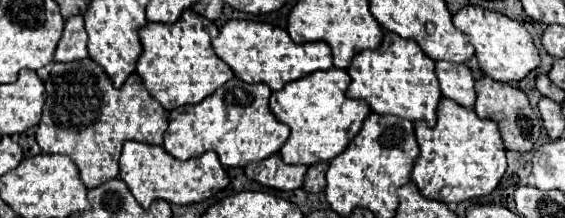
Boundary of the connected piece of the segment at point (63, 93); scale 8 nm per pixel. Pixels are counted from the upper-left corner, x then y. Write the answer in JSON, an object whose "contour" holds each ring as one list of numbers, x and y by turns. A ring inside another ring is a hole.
{"contour":[[84,58,64,64,54,62,44,84,48,98,36,140,42,152,70,156,88,188,96,188,118,176,118,156,126,140,162,144,168,128,168,110,146,92,138,72,132,72,122,88,114,88,100,64]]}

